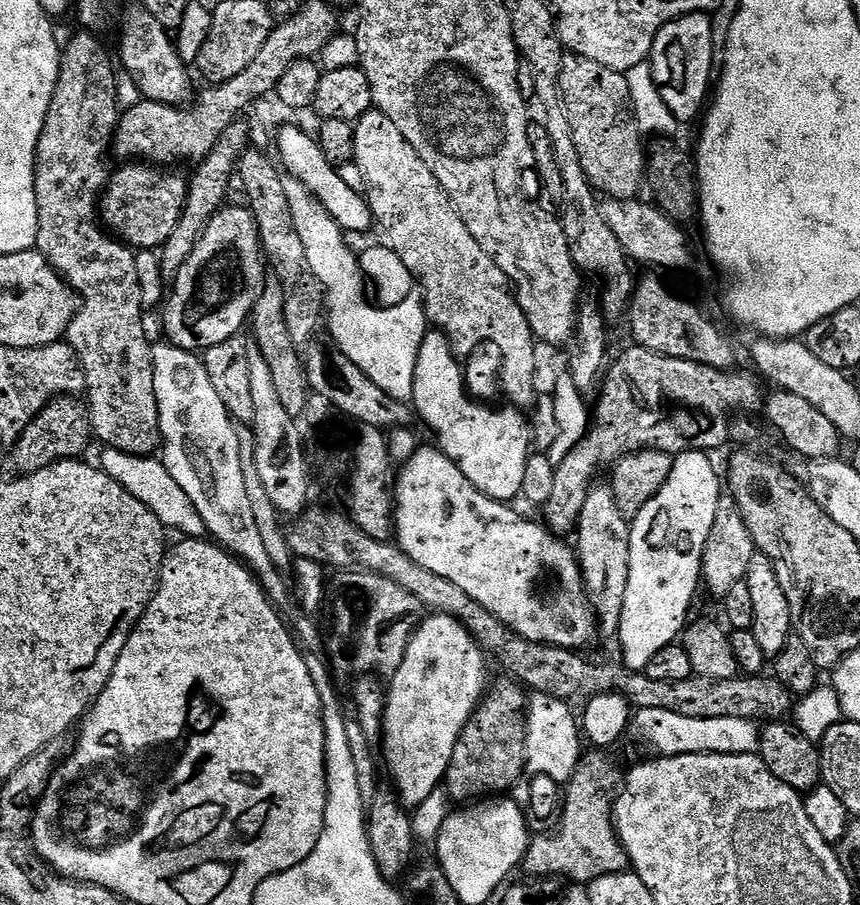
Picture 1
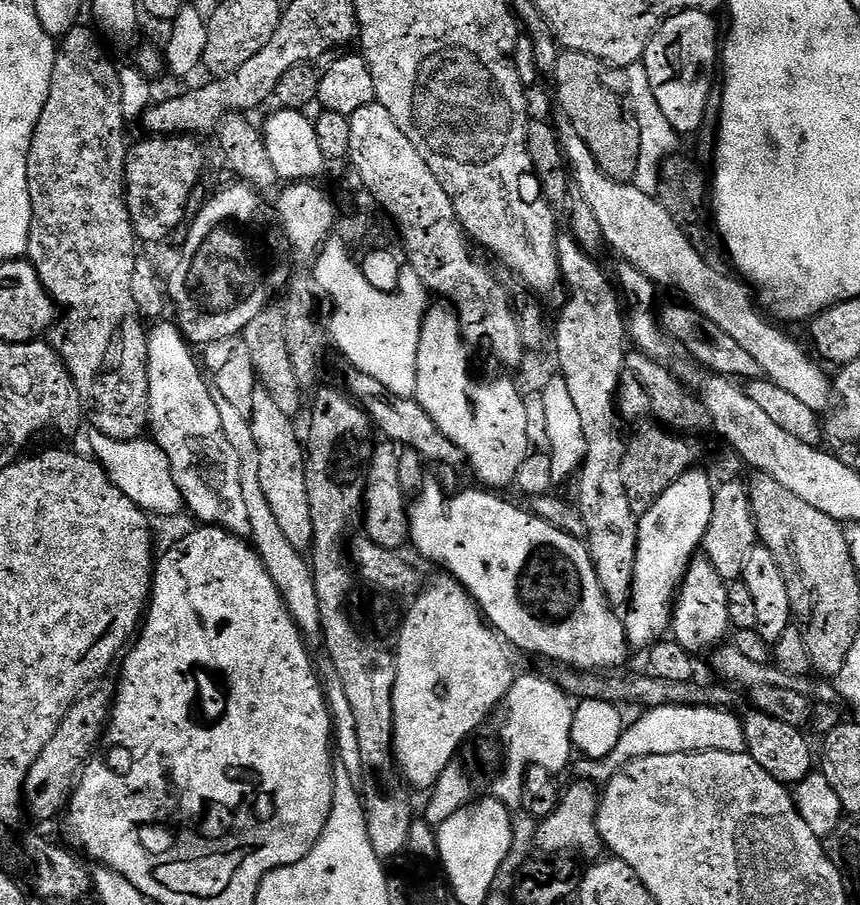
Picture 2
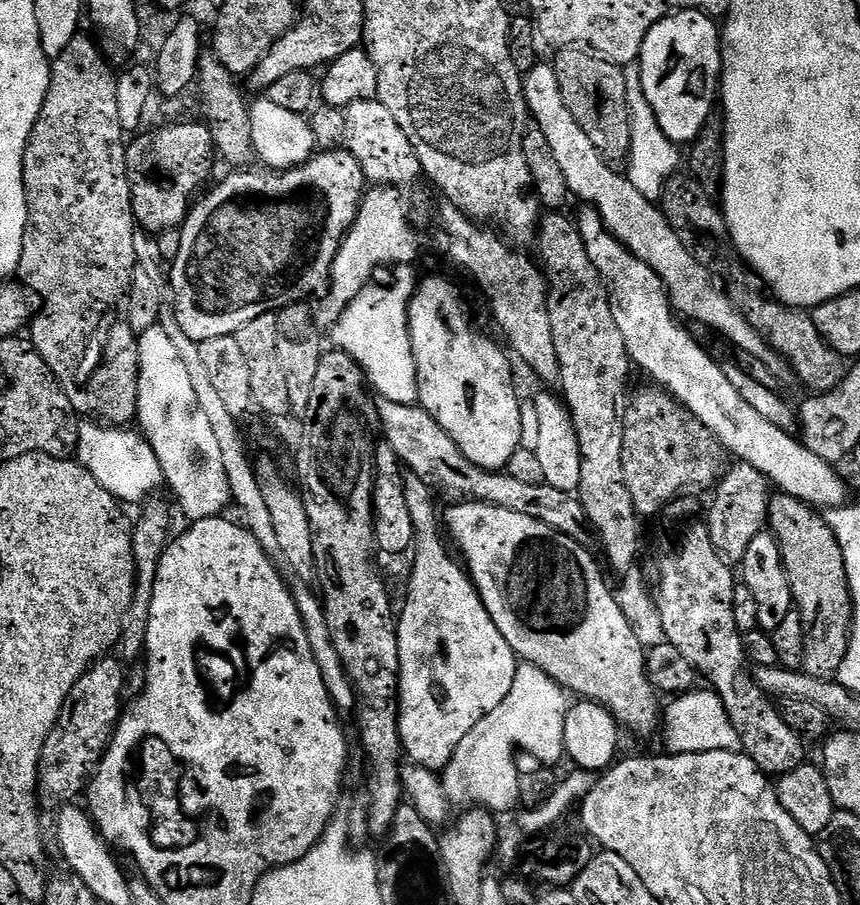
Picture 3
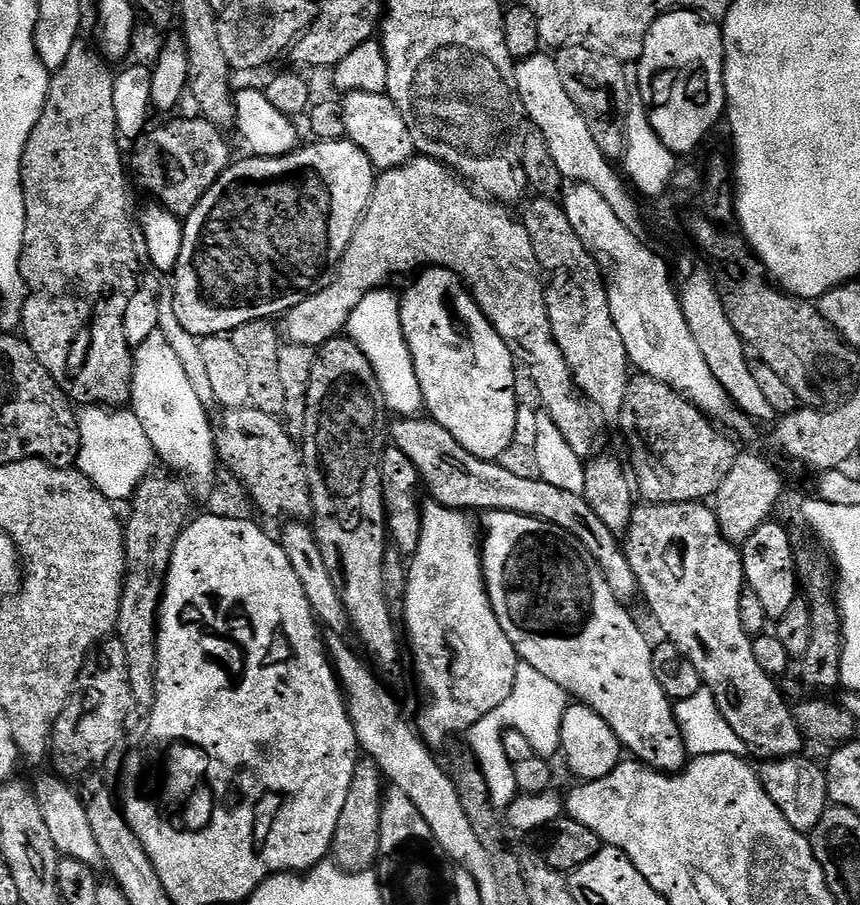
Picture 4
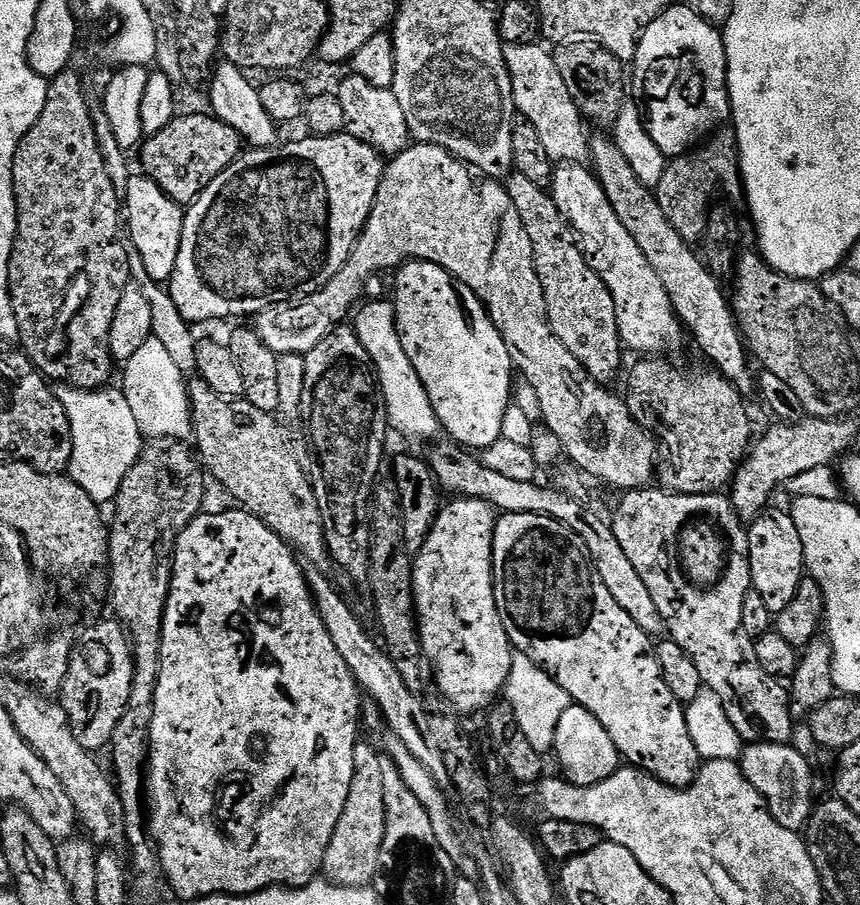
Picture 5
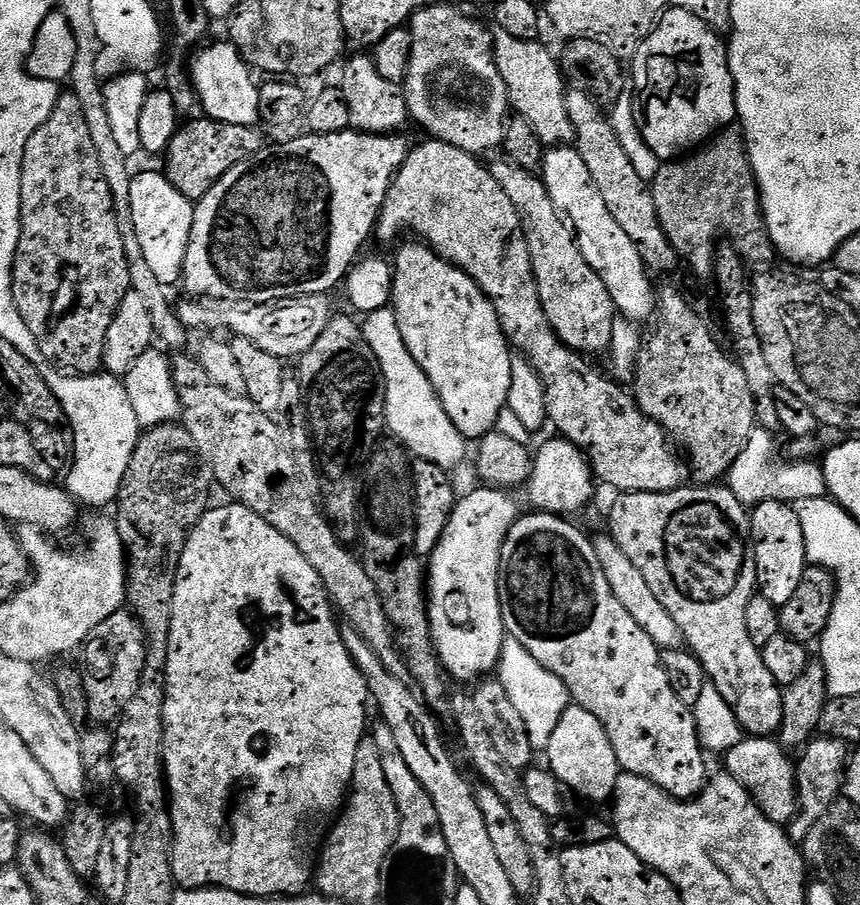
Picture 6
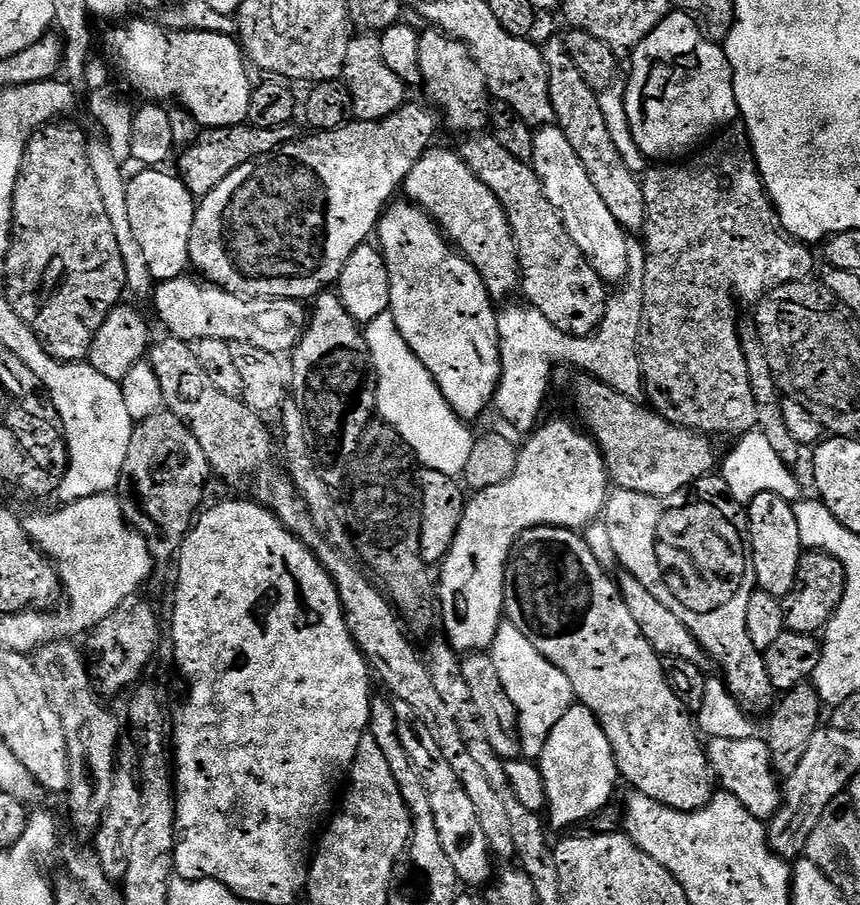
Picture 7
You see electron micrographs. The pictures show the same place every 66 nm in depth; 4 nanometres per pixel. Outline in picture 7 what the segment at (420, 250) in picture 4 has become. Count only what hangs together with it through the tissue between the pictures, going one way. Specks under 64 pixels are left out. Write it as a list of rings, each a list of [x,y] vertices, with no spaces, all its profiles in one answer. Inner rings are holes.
[[[439,146],[429,148],[414,162],[414,170],[404,180],[402,192],[435,220],[452,247],[475,266],[493,301],[507,301],[507,296],[521,287],[520,255],[504,203],[482,182],[459,151],[451,152]],[[185,274],[157,283],[154,288],[156,312],[167,331],[179,340],[226,340],[250,342],[258,350],[270,350],[281,354],[291,353],[300,344],[308,328],[309,309],[299,300],[271,300],[265,296],[240,296],[227,292],[217,284],[191,280]],[[577,376],[580,377],[572,384],[576,408],[584,419],[583,427],[600,447],[609,481],[617,489],[625,488],[651,496],[678,494],[678,490],[717,471],[716,448],[712,445],[711,435],[670,423],[651,407],[626,398],[626,394],[618,394],[618,390],[606,386],[594,376]]]

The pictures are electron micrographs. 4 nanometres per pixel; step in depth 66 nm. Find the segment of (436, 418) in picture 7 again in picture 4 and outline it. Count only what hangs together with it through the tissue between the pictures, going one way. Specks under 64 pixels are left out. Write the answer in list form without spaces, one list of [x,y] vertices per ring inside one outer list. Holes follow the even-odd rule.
[[[377,290],[366,294],[366,298],[358,302],[354,314],[350,314],[346,336],[357,344],[362,354],[366,354],[370,366],[374,366],[374,374],[380,383],[387,411],[400,418],[419,417],[424,408],[424,399],[422,386],[418,386],[418,374],[414,374],[414,362],[404,337],[400,317],[401,297],[384,291]]]

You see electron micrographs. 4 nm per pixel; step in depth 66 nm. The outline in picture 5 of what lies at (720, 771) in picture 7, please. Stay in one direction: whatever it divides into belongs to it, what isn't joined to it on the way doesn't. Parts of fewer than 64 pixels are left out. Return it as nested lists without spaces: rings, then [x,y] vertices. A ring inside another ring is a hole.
[[[749,744],[738,761],[744,777],[762,794],[768,803],[770,814],[778,822],[778,826],[786,826],[786,830],[800,832],[807,829],[808,819],[816,796],[816,780],[812,777],[812,764],[792,744]]]

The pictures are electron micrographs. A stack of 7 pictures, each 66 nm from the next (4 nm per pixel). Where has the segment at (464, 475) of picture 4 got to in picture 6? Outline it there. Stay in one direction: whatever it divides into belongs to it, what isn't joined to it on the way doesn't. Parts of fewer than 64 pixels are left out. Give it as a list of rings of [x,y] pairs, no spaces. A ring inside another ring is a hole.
[[[596,534],[591,537],[591,541],[598,554],[598,566],[602,566],[602,574],[606,574],[610,590],[614,590],[614,598],[618,598],[626,614],[630,614],[630,618],[634,618],[634,622],[638,622],[638,626],[646,630],[650,642],[654,642],[654,646],[661,650],[678,650],[685,647],[684,635],[678,622],[674,622],[674,618],[670,618],[670,613],[666,611],[666,606],[662,606],[662,602],[654,598],[654,590],[650,590],[642,570],[638,570],[638,566],[634,566],[634,562],[626,558],[626,553],[622,551],[622,546],[618,546],[616,539],[611,534]]]

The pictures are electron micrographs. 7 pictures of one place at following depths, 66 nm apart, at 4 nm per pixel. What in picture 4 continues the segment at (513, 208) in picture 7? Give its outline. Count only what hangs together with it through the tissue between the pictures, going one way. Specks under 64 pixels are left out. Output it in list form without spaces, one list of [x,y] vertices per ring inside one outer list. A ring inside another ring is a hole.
[[[532,198],[527,201],[528,209],[522,215],[522,222],[530,234],[530,242],[534,242],[534,254],[538,254],[540,270],[546,277],[546,295],[550,326],[554,334],[554,342],[558,342],[558,350],[566,358],[572,376],[576,379],[576,387],[580,389],[585,400],[593,409],[605,412],[612,418],[619,417],[622,406],[626,402],[626,390],[630,379],[630,363],[622,337],[610,314],[607,286],[594,258],[587,252],[574,227],[564,213],[563,207],[556,200]]]

